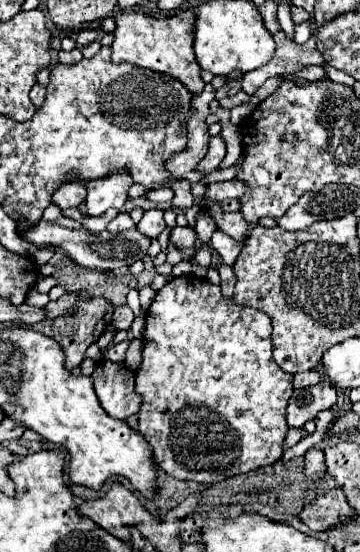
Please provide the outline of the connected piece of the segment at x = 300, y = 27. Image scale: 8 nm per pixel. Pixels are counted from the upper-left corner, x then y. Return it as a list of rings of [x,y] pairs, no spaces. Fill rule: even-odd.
[[[308,19],[307,21],[294,25],[294,41],[298,44],[305,43],[311,36],[311,20]]]

